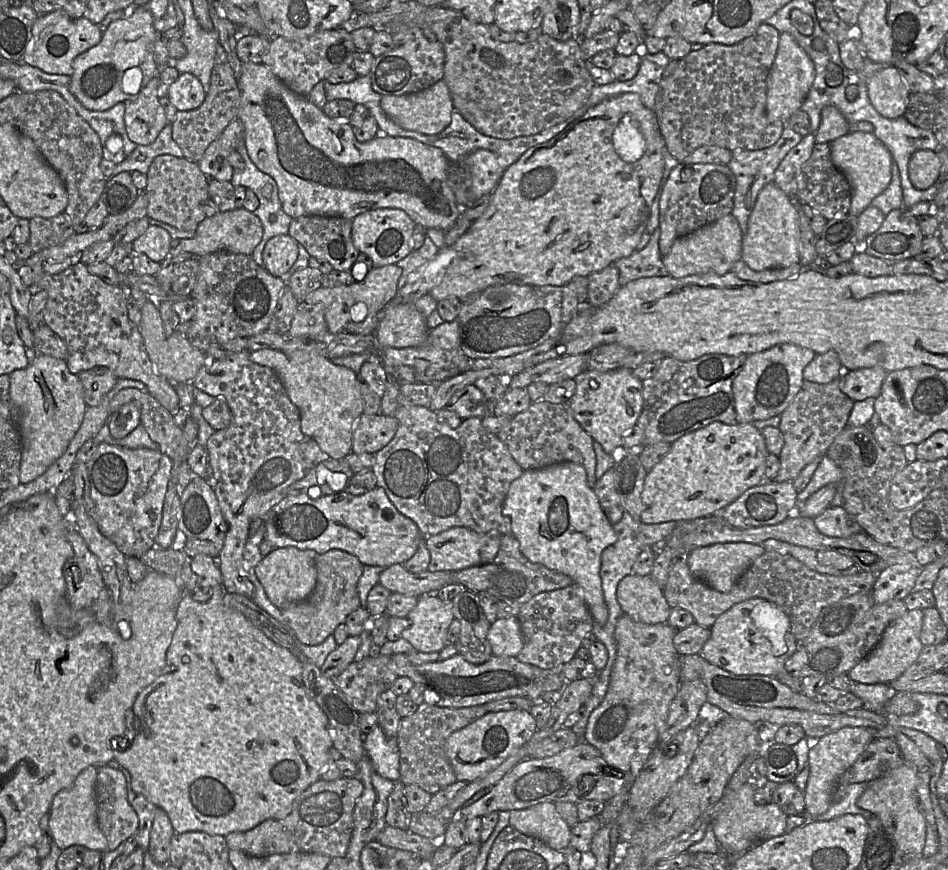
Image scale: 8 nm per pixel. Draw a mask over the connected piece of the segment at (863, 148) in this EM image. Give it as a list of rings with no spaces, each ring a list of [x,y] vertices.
[[[849,132],[829,144],[832,162],[846,176],[852,188],[850,213],[859,217],[874,198],[889,186],[893,157],[873,132]]]

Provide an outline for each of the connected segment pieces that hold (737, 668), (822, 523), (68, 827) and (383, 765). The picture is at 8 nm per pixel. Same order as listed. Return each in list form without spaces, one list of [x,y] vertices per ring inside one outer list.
[[[762,598],[737,603],[716,619],[710,631],[711,636],[701,650],[709,663],[736,675],[770,676],[801,692],[801,679],[785,670],[785,661],[796,652],[798,641],[790,632],[789,618],[776,604]]]
[[[830,506],[813,520],[816,528],[829,537],[848,538],[864,531],[843,506]]]
[[[98,766],[84,768],[68,788],[59,791],[53,798],[48,822],[48,834],[61,850],[72,845],[81,845],[102,853],[108,850],[105,835],[97,819],[96,777]]]
[[[376,724],[369,733],[362,735],[362,743],[375,771],[389,780],[399,780],[399,750],[396,738],[386,736],[380,725]]]

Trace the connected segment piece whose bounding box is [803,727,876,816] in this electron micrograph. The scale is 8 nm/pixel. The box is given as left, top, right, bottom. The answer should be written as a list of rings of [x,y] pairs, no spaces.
[[[844,727],[820,738],[807,737],[809,775],[804,795],[805,812],[820,815],[830,807],[842,775],[854,764],[866,746],[876,737],[876,731],[868,727]]]

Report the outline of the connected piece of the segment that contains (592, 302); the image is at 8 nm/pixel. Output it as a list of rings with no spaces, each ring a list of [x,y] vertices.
[[[614,265],[588,276],[587,305],[589,308],[599,309],[616,295],[621,287],[619,277],[619,270]]]

